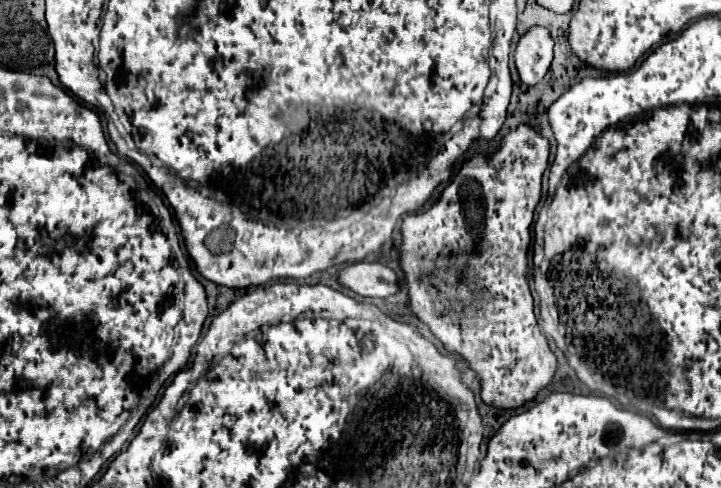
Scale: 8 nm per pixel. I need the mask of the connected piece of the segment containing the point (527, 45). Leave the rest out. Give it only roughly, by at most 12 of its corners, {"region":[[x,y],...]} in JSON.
{"region":[[548,28],[518,42],[514,64],[522,84],[536,86],[552,62]]}

